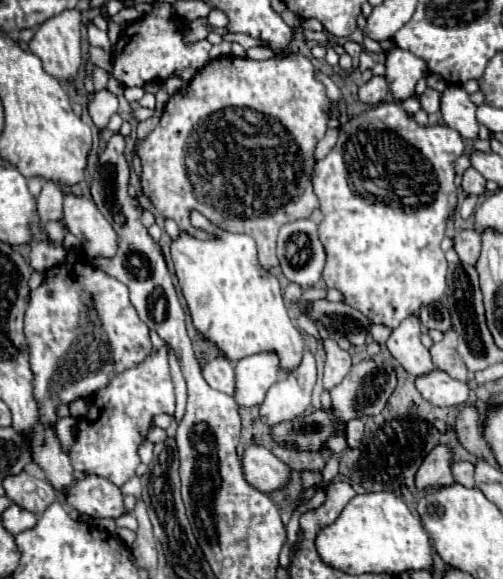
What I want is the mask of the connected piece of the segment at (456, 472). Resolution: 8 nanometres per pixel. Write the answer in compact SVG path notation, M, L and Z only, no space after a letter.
M463 461L453 463L451 465L451 475L463 487L473 487L473 463L463 463Z

